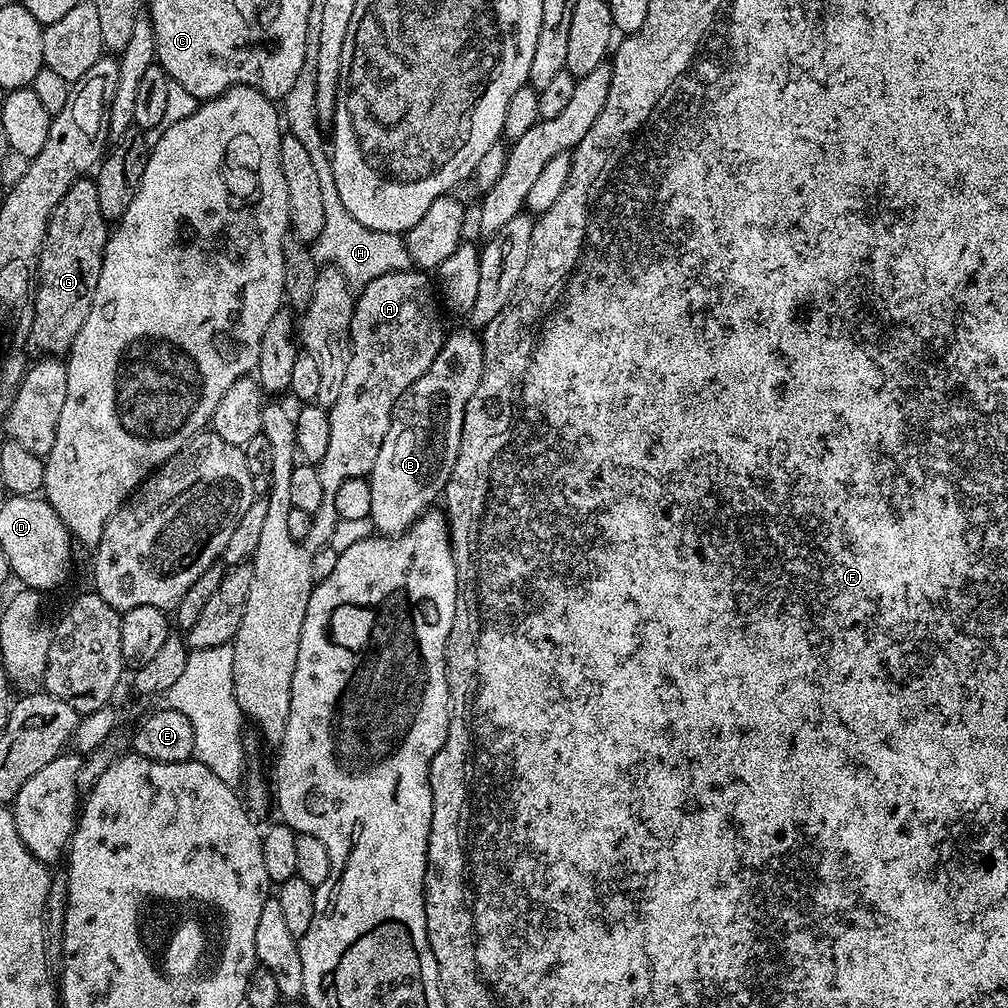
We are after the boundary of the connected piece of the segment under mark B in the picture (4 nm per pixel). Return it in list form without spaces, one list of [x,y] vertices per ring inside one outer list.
[[[463,327],[445,335],[442,350],[438,350],[438,358],[430,362],[430,370],[426,370],[418,382],[409,386],[392,408],[390,430],[386,430],[382,450],[378,450],[378,459],[374,461],[367,477],[370,482],[370,519],[379,535],[398,536],[405,532],[419,516],[435,505],[432,504],[435,500],[437,503],[441,499],[444,487],[448,485],[454,462],[458,458],[466,402],[470,402],[474,390],[478,390],[484,365],[483,339],[471,327]]]

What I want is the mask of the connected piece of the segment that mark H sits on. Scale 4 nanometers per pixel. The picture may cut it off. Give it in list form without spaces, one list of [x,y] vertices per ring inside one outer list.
[[[313,151],[314,167],[318,170],[318,183],[322,186],[322,207],[326,210],[326,223],[322,234],[318,234],[315,244],[311,245],[312,256],[317,262],[327,262],[335,266],[353,286],[369,284],[374,278],[391,272],[403,272],[412,264],[405,237],[399,232],[370,230],[362,226],[338,198],[338,186],[334,186],[334,174],[327,151]]]

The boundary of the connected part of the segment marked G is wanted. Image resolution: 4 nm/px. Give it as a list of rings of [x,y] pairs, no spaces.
[[[95,179],[75,180],[70,186],[70,190],[66,190],[62,202],[58,202],[58,206],[52,211],[52,217],[48,220],[46,238],[40,251],[38,275],[34,280],[31,347],[41,348],[44,351],[41,353],[44,354],[71,353],[74,338],[78,338],[78,330],[82,330],[82,322],[86,322],[86,318],[90,314],[94,290],[98,286],[98,278],[104,261],[104,247],[109,235],[109,221],[104,219],[102,210],[98,210],[98,190]]]

